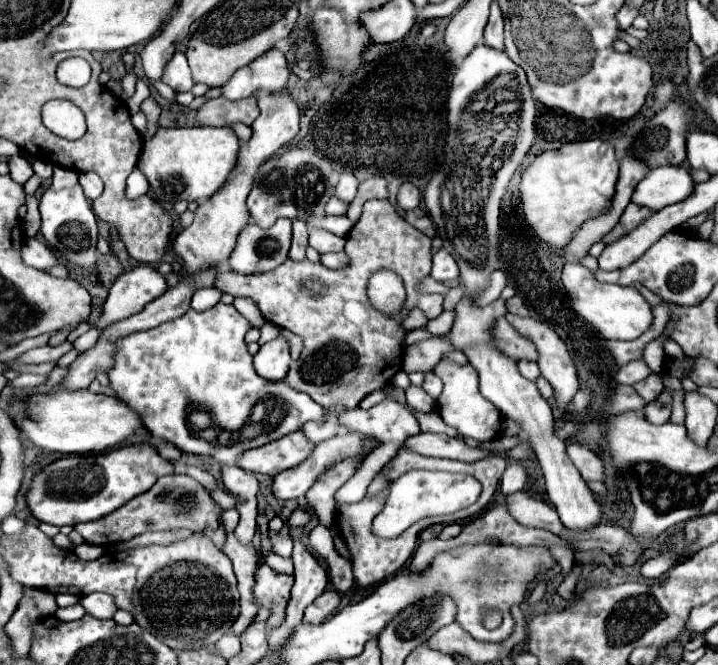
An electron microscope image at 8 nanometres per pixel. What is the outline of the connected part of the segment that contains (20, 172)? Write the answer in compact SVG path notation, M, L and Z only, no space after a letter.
M15 155L15 157L9 159L9 175L11 175L13 181L23 185L33 175L33 169L21 155Z

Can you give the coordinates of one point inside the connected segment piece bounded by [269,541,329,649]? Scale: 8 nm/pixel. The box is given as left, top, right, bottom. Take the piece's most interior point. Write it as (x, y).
(311, 579)

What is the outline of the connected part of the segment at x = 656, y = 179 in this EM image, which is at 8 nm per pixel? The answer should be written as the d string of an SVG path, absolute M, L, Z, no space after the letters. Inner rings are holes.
M665 165L655 167L645 175L645 179L637 185L631 201L659 211L671 203L685 201L693 191L695 181L691 181L689 167Z

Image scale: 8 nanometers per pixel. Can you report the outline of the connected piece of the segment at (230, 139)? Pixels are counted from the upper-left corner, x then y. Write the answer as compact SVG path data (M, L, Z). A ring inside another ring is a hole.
M175 127L157 129L155 137L145 143L137 167L145 173L151 185L151 195L173 205L181 199L209 199L227 181L237 165L239 139L231 127Z

